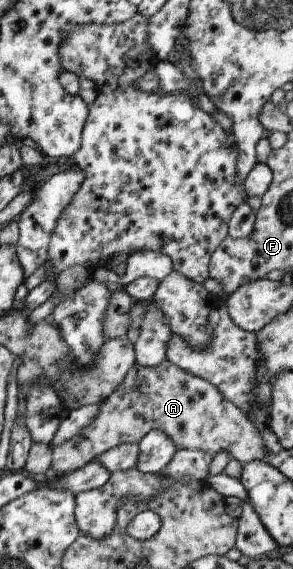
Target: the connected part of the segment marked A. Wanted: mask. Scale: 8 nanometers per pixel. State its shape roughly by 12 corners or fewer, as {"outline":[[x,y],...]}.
{"outline":[[134,363],[51,474],[159,430],[176,449],[265,459],[261,434],[207,380]]}

